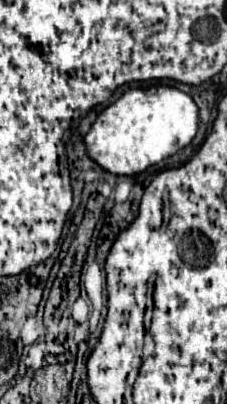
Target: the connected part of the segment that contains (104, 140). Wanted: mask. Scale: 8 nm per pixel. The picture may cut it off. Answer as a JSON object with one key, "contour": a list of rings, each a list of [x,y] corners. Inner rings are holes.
{"contour":[[[151,86],[147,90],[131,88],[117,102],[107,106],[97,116],[91,130],[85,134],[85,146],[87,146],[89,158],[97,162],[103,170],[115,176],[135,176],[135,174],[145,172],[149,166],[173,156],[181,148],[185,148],[195,138],[197,124],[199,124],[197,106],[189,94],[171,86]]]}

